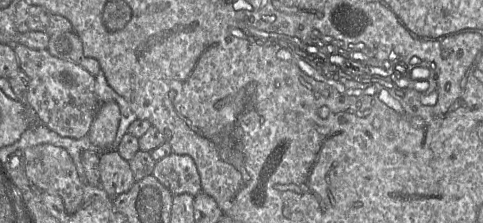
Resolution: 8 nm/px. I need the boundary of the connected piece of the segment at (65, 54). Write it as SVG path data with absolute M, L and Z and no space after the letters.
M74 31L50 35L46 50L54 57L80 65L94 77L101 71L96 59L83 54L82 41Z

